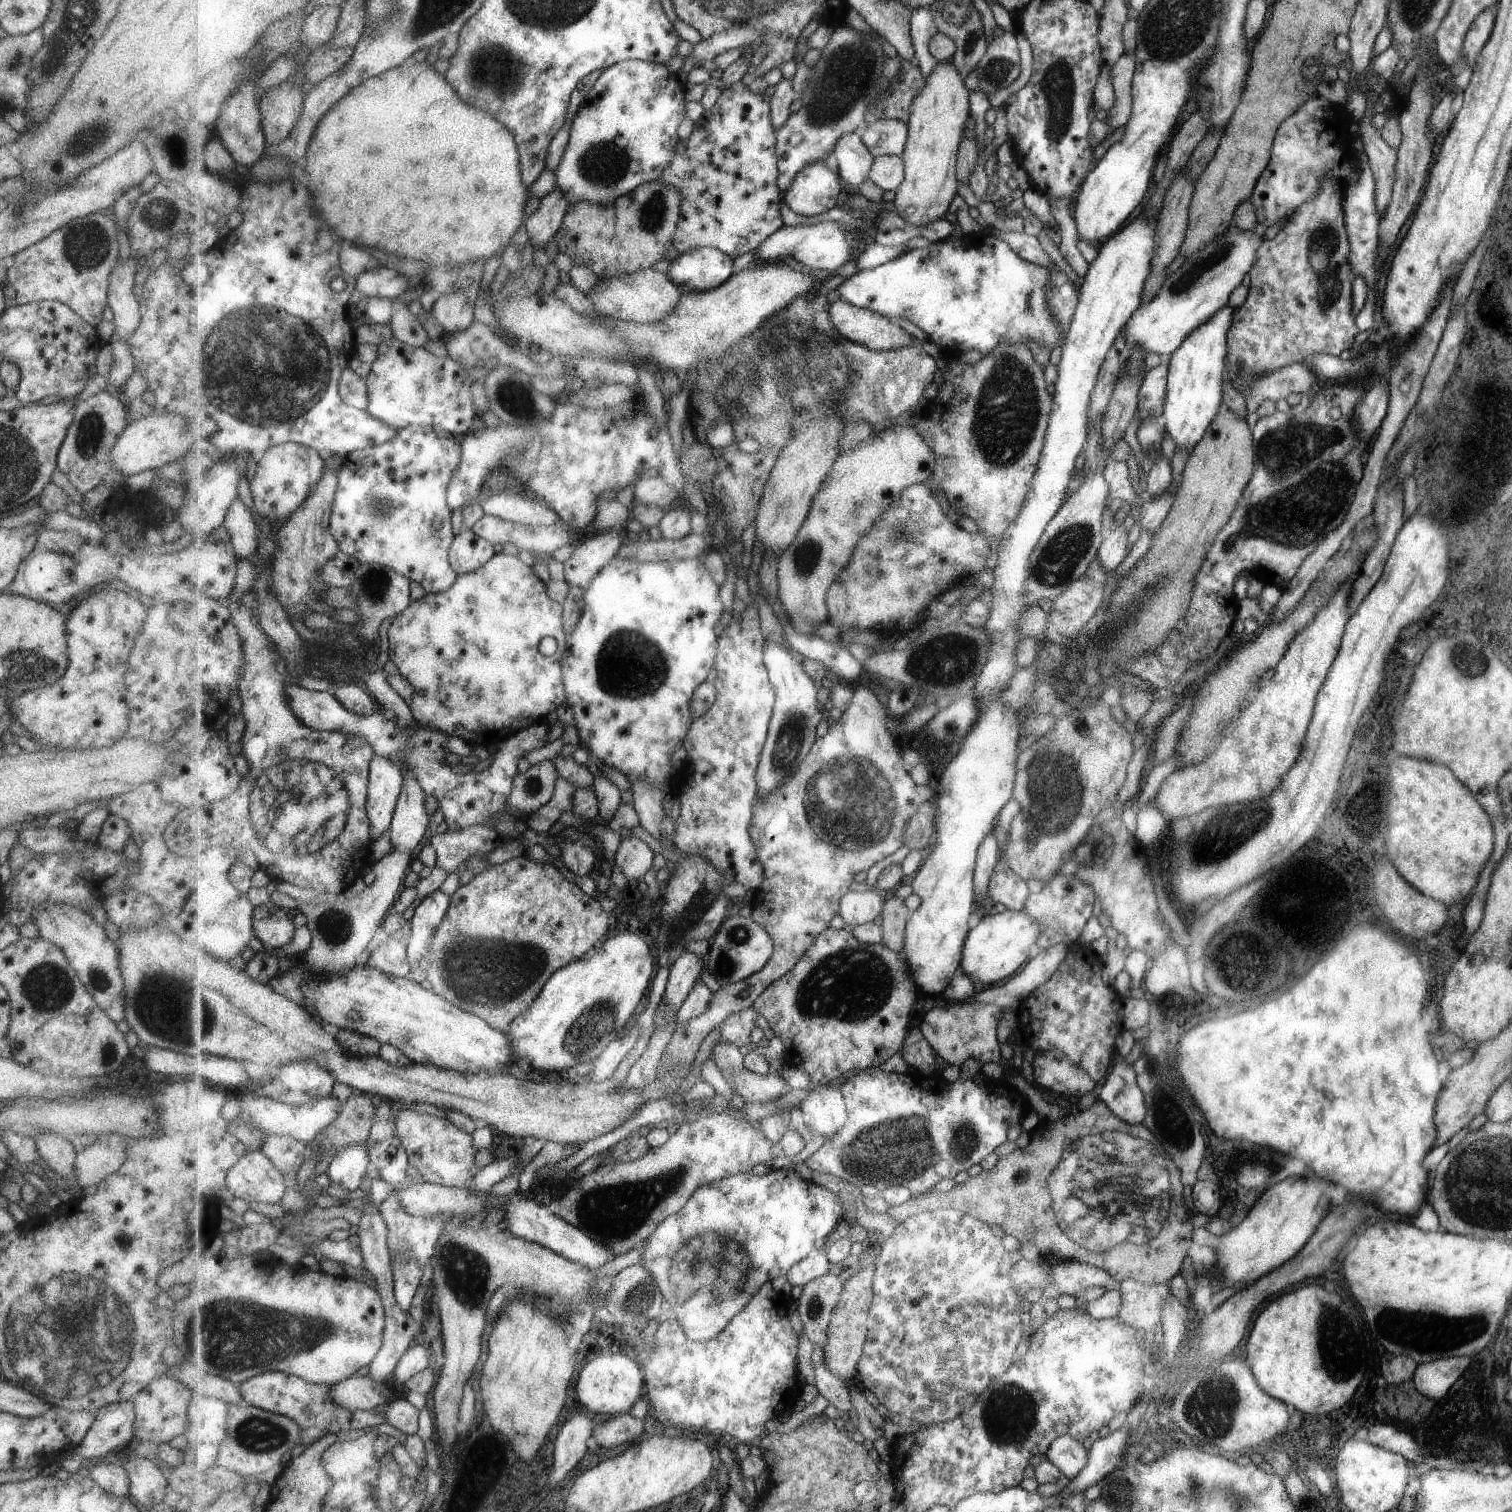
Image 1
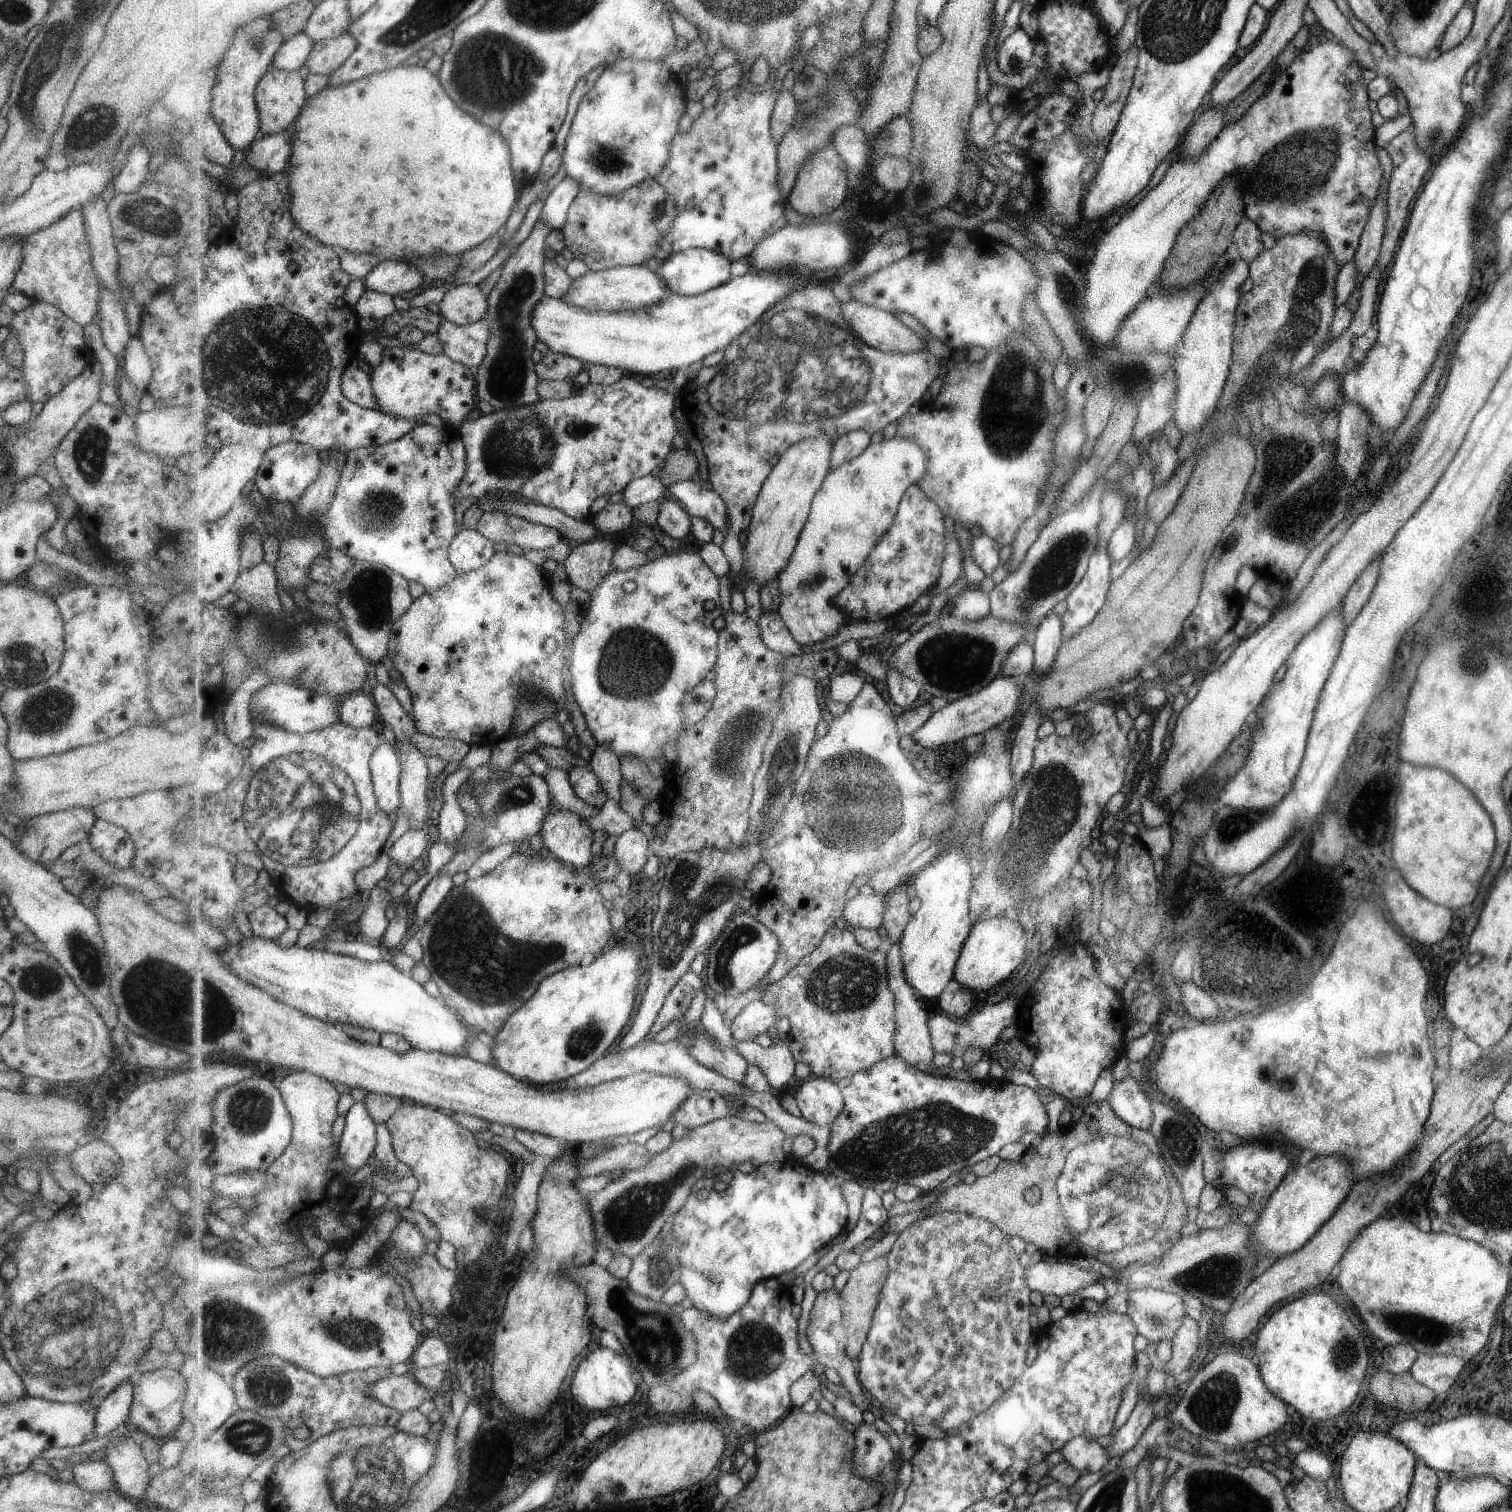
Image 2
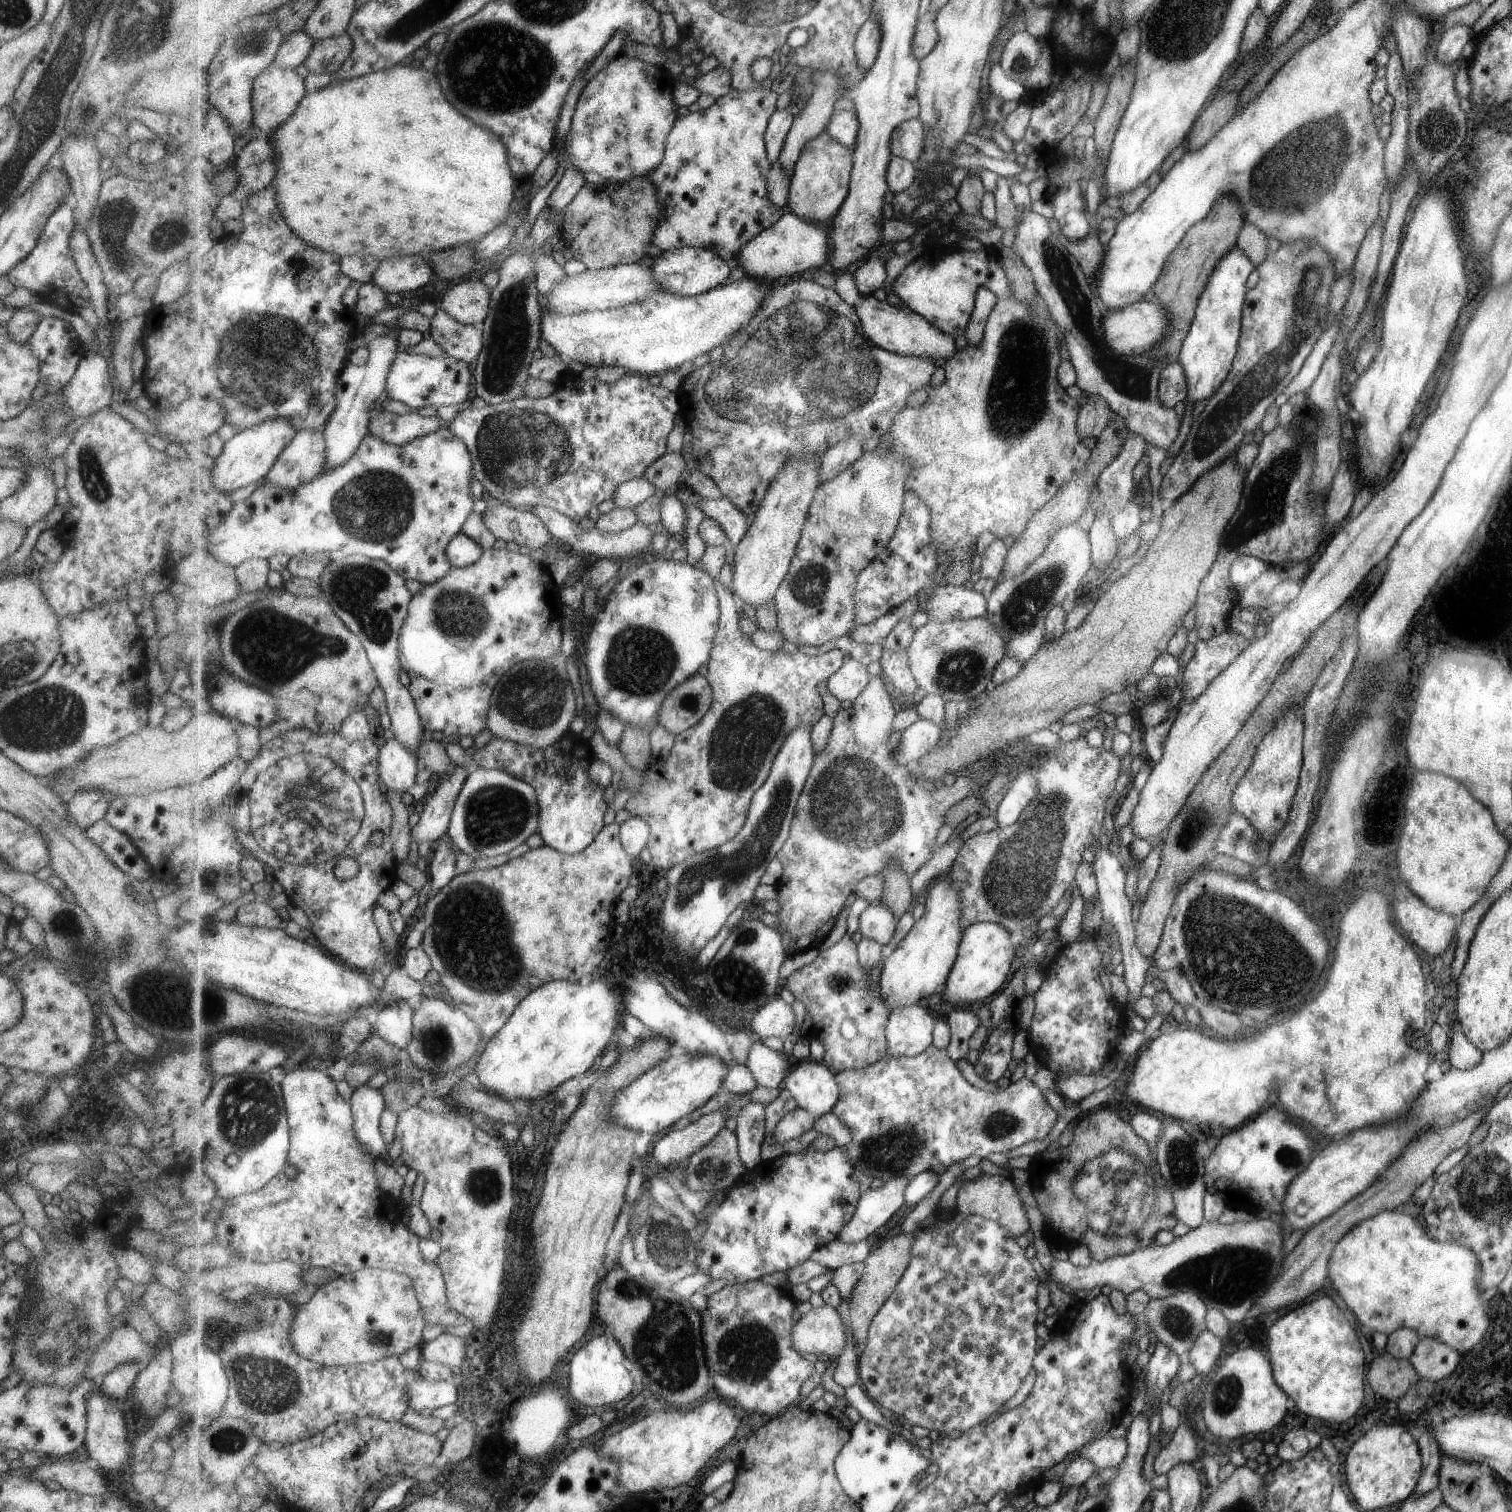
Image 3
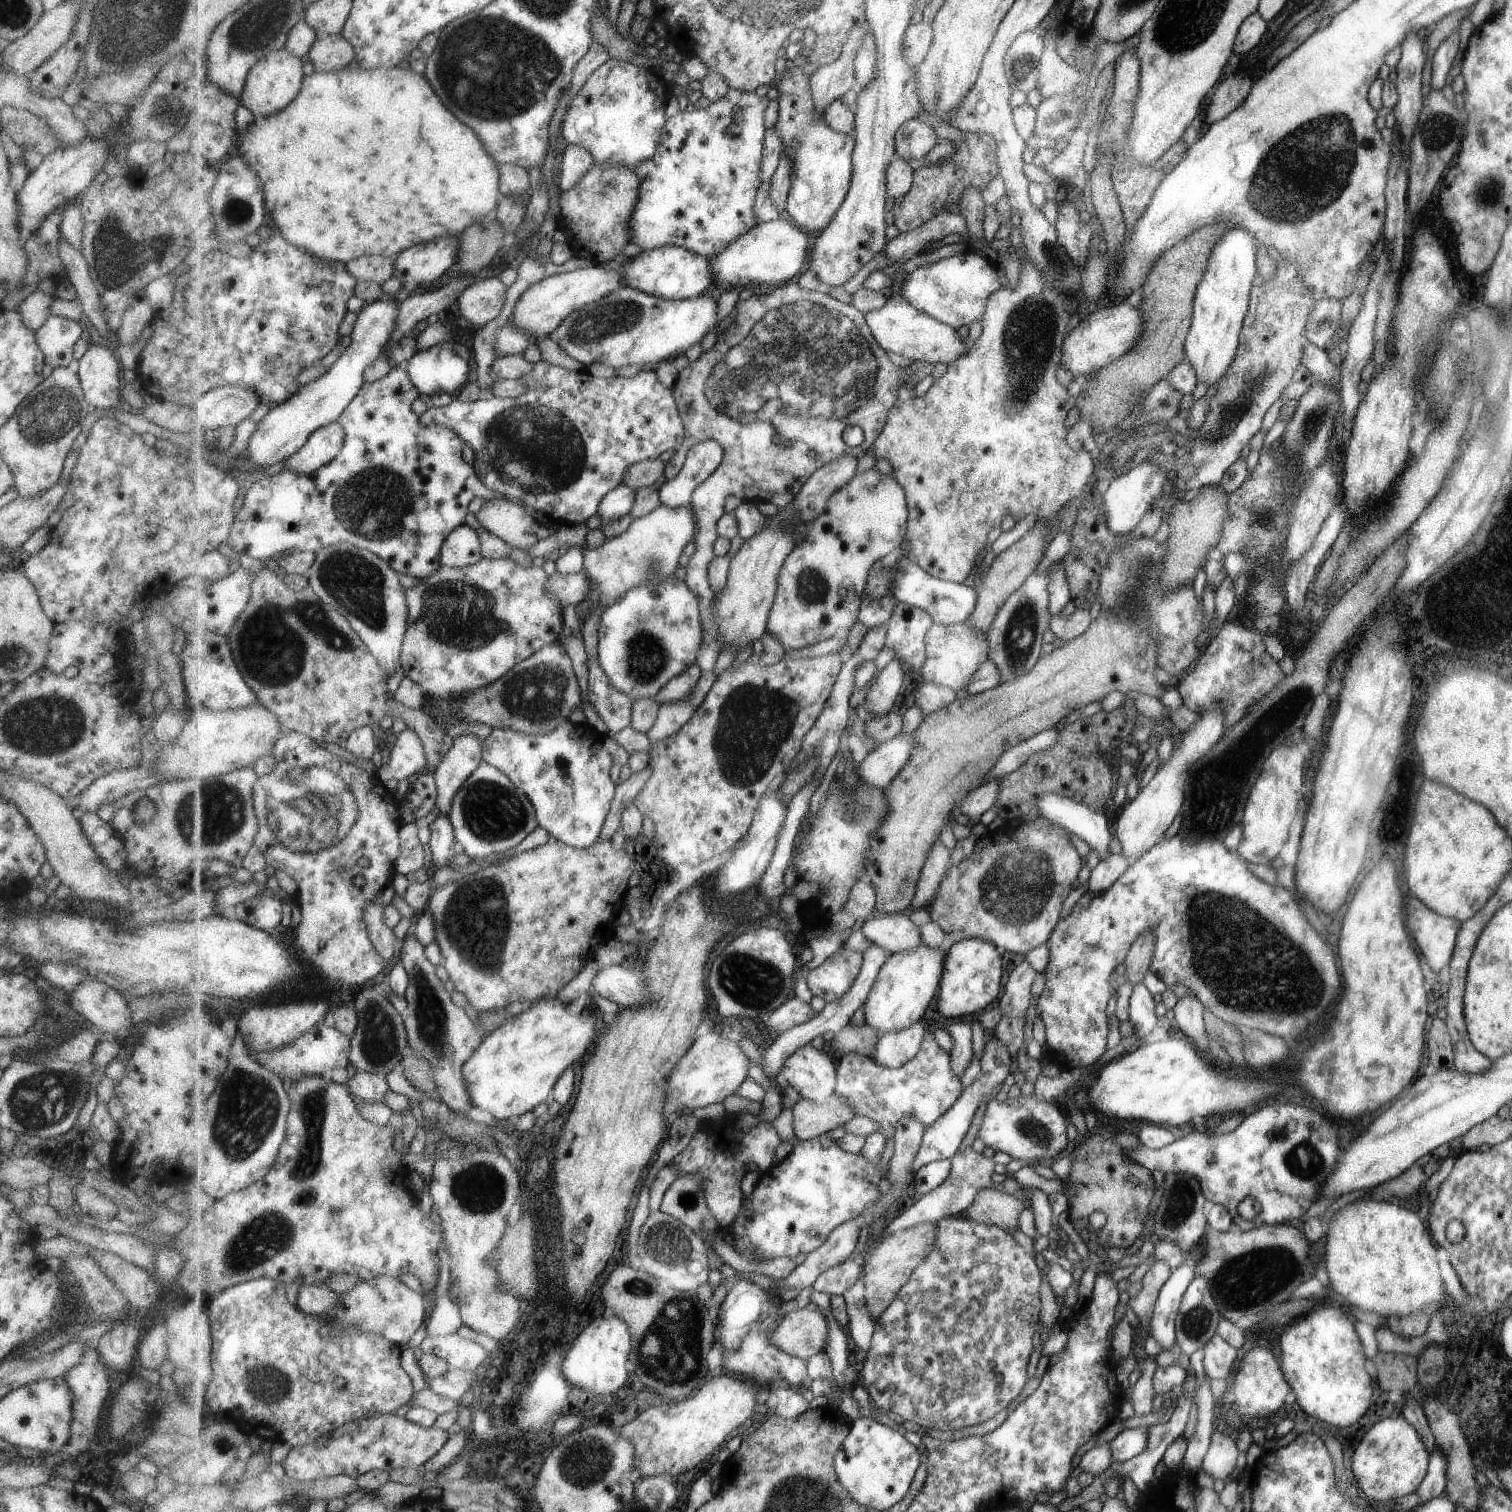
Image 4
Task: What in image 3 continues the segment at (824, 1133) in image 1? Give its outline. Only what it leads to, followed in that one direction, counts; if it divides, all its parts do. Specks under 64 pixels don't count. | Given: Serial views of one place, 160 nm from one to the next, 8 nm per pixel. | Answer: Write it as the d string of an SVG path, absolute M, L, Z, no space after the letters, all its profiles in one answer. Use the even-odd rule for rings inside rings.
M811 1058L795 1062L784 1083L797 1106L808 1110L816 1118L831 1113L840 1097L836 1073L824 1062Z

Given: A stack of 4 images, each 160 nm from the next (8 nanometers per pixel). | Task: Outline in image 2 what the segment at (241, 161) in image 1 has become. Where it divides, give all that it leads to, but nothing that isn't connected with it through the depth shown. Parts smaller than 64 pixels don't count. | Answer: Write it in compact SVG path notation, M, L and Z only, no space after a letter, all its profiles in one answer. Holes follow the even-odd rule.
M272 16L248 22L236 32L231 48L219 65L219 82L213 89L212 116L226 140L237 152L247 150L260 133L260 110L256 101L259 81L271 70L277 51L284 45L285 36L274 27Z

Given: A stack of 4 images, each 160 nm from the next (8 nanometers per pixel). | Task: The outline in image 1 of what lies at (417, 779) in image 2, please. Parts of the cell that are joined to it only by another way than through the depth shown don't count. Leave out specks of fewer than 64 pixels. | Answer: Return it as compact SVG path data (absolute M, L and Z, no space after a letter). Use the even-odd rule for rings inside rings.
M406 773L405 779L407 781L404 783L404 790L397 804L391 834L395 846L413 850L417 848L417 844L421 844L429 828L429 814L425 808L427 796L420 783L416 782L410 774Z

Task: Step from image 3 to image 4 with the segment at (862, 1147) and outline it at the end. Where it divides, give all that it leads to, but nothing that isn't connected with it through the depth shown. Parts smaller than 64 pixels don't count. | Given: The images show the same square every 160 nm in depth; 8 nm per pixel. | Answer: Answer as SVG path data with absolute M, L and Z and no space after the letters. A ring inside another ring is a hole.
M930 1031L925 1035L919 1054L901 1068L892 1069L877 1064L871 1057L857 1053L847 1053L841 1060L837 1060L837 1065L838 1081L835 1093L844 1096L848 1103L854 1106L857 1116L875 1119L880 1124L880 1132L885 1136L885 1140L891 1135L894 1138L894 1130L901 1117L919 1119L928 1128L959 1100L964 1091L960 1077L952 1067L952 1054L939 1044L934 1032ZM1034 1094L1019 1100L1006 1098L1004 1102L993 1098L986 1106L977 1136L995 1151L1005 1152L1011 1158L1020 1158L1029 1165L1048 1164L1067 1146L1065 1126L1066 1120L1055 1105L1036 1100Z

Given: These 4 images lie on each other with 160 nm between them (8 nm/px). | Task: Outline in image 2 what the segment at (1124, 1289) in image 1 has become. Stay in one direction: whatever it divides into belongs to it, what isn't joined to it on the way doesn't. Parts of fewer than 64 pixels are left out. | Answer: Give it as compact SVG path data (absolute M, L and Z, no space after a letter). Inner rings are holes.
M1127 1288L1126 1314L1148 1343L1173 1341L1181 1325L1183 1300L1177 1294L1153 1288Z

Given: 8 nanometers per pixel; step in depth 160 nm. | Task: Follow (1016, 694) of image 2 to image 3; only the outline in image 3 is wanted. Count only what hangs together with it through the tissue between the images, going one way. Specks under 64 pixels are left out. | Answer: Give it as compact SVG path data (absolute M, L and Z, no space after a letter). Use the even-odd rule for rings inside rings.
M920 718L901 732L894 758L904 763L910 760L919 762L936 747L943 728L942 725L935 724L933 721Z

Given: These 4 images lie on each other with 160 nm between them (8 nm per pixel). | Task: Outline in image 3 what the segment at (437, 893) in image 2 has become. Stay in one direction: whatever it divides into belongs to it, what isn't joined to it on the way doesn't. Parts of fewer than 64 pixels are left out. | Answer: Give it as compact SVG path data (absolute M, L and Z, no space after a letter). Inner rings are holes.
M440 838L436 840L434 847L434 855L430 862L430 880L419 891L419 905L425 906L432 896L435 896L439 890L447 886L459 871L455 867L457 855L453 852L453 848Z

